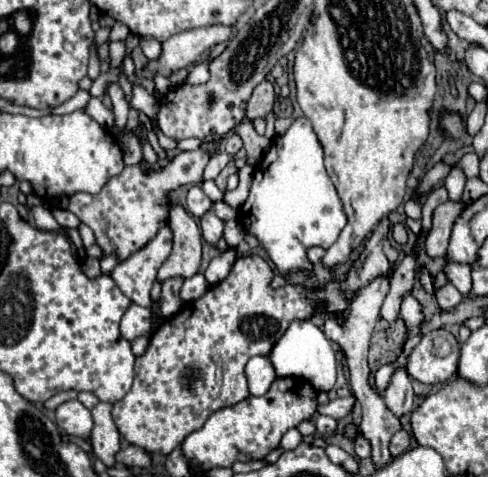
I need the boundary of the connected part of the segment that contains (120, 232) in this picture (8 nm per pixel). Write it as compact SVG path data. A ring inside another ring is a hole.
M192 150L178 152L174 158L168 160L166 168L146 170L142 168L142 164L124 166L124 170L112 176L98 194L72 194L68 210L74 212L80 222L88 224L94 230L96 244L102 248L102 258L116 254L118 262L122 262L140 248L144 248L156 236L156 232L168 224L170 192L186 184L200 184L208 160L210 154L202 150Z

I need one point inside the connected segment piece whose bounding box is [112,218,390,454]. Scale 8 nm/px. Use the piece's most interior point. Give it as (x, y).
(175, 389)

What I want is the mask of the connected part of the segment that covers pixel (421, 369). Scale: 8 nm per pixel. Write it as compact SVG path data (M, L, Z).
M432 330L422 336L420 344L408 358L408 374L422 384L444 384L456 374L460 348L456 338L444 330Z

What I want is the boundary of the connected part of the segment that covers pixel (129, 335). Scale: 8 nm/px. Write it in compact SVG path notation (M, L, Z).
M130 304L130 308L124 312L120 320L120 334L126 340L134 340L138 336L150 336L152 334L152 324L150 318L154 316L152 310L140 308L138 304Z

